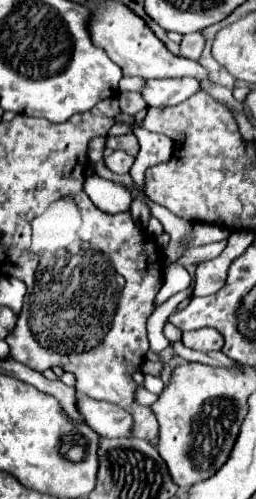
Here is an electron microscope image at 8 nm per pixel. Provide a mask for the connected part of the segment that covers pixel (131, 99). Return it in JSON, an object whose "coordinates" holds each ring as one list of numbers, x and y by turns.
{"coordinates":[[120,92,118,94,118,104,120,104,120,110,124,114,130,114,130,116,134,116,142,108,146,108,146,102,142,100,142,96,138,92]]}

